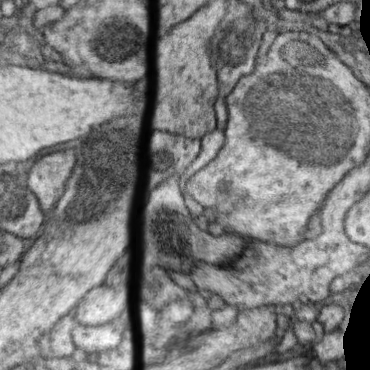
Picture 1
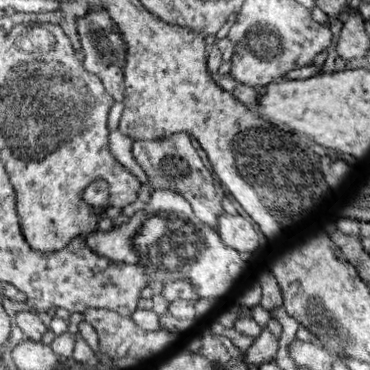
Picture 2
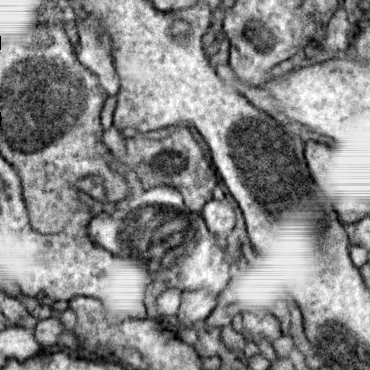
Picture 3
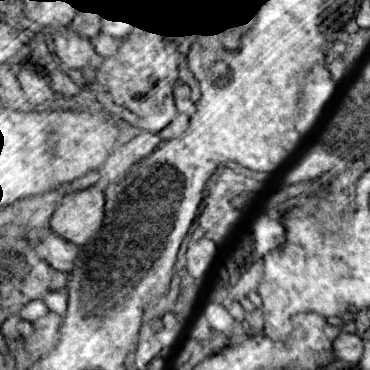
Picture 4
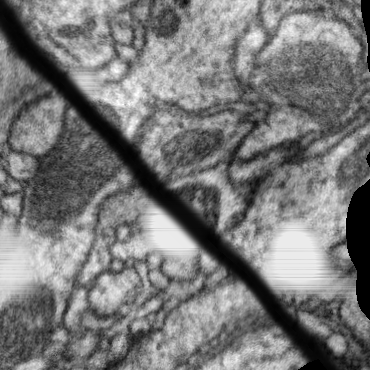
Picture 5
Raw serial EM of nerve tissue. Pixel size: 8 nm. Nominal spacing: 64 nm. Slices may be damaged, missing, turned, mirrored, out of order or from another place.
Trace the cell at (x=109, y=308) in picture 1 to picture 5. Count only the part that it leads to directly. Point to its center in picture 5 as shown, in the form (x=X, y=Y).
(x=141, y=245)

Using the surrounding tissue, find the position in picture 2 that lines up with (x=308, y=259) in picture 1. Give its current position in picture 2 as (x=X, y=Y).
(x=32, y=264)

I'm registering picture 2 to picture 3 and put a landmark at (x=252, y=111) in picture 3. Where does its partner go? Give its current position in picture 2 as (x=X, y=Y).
(x=250, y=119)

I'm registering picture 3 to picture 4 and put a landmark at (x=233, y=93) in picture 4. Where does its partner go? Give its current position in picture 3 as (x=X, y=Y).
(x=170, y=51)

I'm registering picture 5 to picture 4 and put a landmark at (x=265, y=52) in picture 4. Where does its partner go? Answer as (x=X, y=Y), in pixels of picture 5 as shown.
(x=208, y=3)

